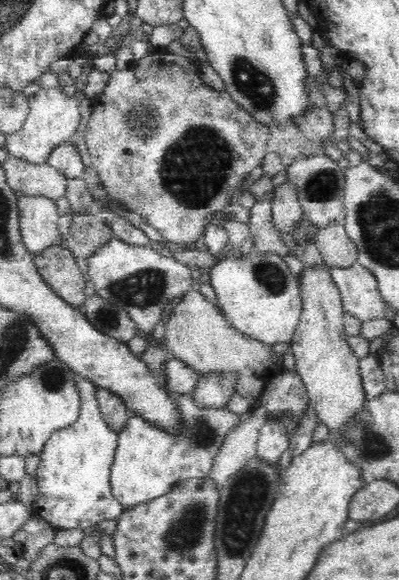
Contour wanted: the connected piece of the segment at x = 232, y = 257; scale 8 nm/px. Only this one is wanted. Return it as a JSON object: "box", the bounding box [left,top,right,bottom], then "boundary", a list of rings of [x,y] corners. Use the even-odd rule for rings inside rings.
{"box":[206,248,302,346],"boundary":[[[233,248],[226,255],[220,256],[218,262],[206,274],[209,284],[216,292],[218,307],[237,331],[269,346],[291,343],[302,312],[301,286],[299,278],[289,270],[283,258],[276,253],[259,253],[254,249],[242,254],[239,249]]]}

